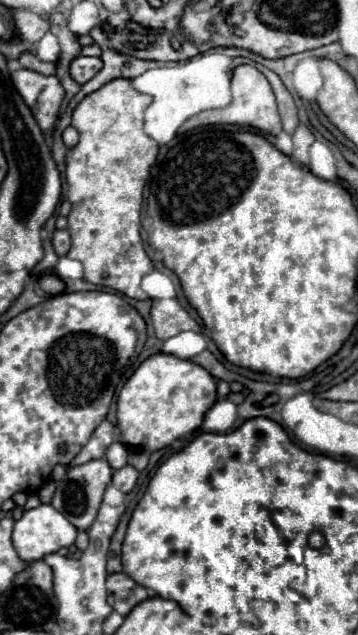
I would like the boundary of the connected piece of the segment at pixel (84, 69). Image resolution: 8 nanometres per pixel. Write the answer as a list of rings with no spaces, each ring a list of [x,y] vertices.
[[[77,56],[73,62],[71,62],[71,78],[79,84],[85,84],[89,82],[99,70],[103,68],[103,62],[101,58],[89,58],[89,56]]]

